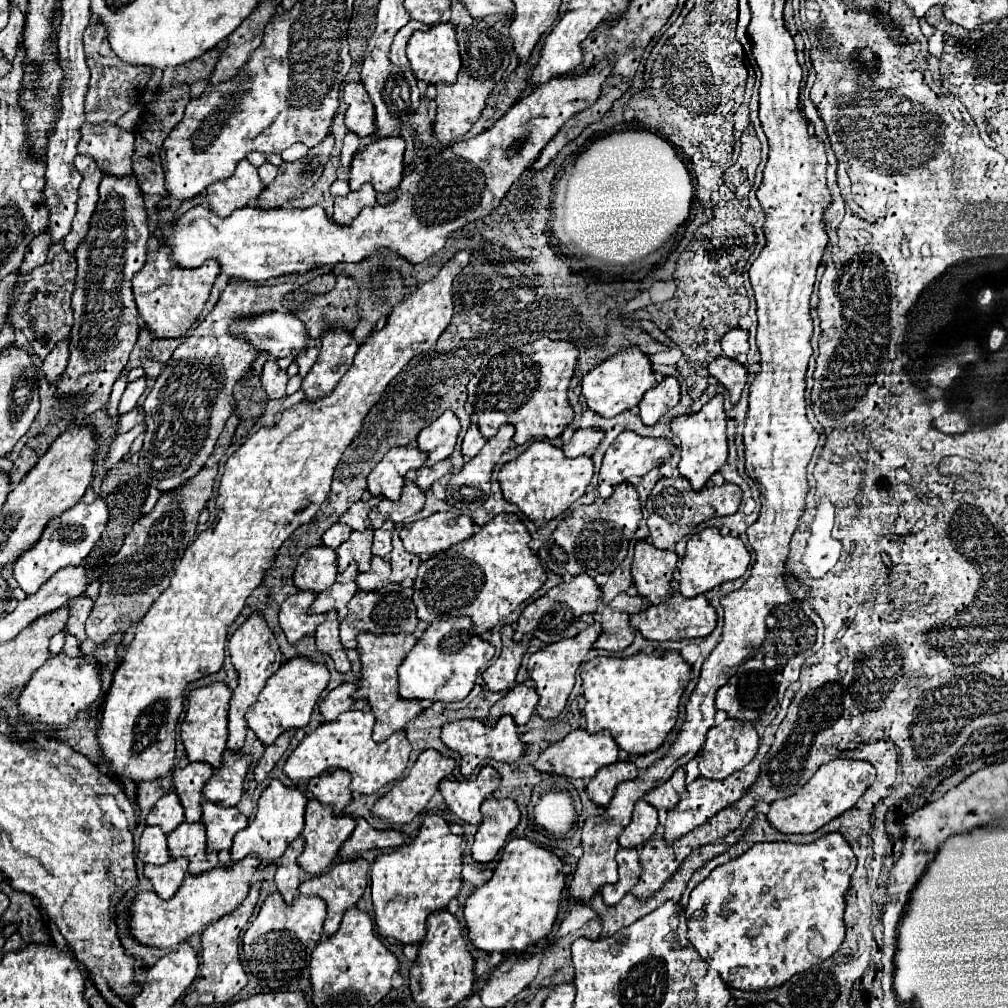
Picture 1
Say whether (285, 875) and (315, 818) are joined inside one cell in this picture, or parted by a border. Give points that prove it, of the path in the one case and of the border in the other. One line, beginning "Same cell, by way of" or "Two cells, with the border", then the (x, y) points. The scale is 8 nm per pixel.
Two cells, with the border (302, 835), (302, 838), (305, 840), (305, 848), (297, 861), (303, 870)

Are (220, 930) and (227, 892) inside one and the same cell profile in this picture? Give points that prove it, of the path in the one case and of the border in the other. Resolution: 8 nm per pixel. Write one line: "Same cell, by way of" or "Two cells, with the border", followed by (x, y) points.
Two cells, with the border (202, 932), (210, 924), (213, 924), (222, 916), (233, 912), (239, 907), (241, 901), (244, 901), (244, 898), (248, 895), (251, 883), (255, 879)

